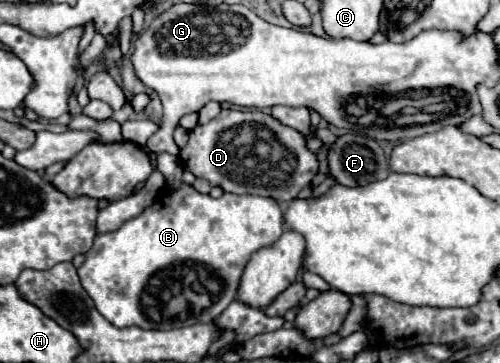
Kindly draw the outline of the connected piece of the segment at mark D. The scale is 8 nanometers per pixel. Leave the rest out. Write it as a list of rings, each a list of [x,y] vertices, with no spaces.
[[[221,110],[217,118],[189,132],[189,142],[181,148],[179,160],[185,170],[205,178],[211,186],[221,186],[233,194],[271,196],[277,202],[297,198],[297,192],[309,186],[317,174],[317,158],[305,148],[305,136],[259,110]]]

